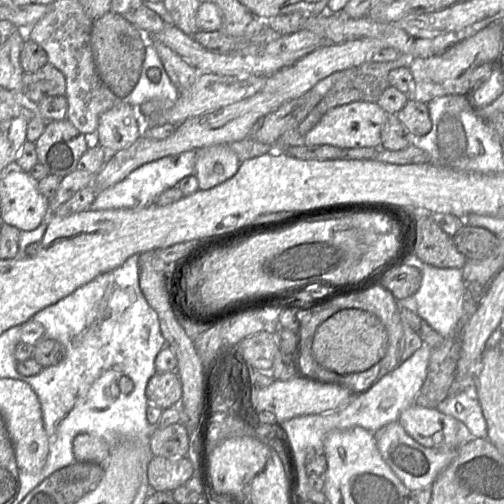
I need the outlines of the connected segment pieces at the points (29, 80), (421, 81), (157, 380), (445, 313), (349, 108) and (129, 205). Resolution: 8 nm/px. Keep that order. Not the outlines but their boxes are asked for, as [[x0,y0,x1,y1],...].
[[22,64,65,103],[407,22,503,103],[146,371,182,410],[413,264,462,338],[304,101,395,149],[89,150,197,210]]

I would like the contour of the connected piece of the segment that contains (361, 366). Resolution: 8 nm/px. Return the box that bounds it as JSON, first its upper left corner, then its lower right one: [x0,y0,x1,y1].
[311,308,388,375]

